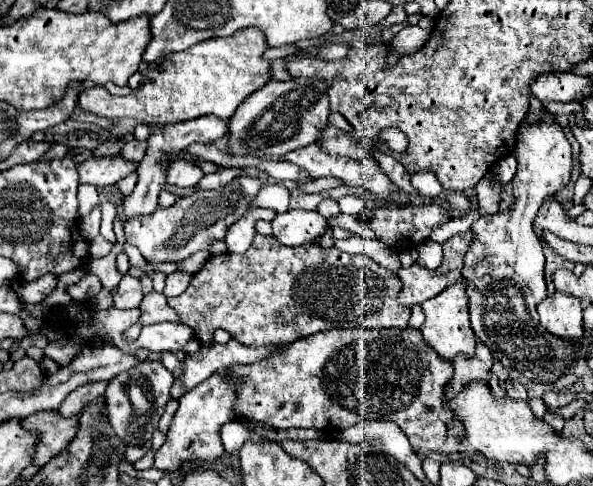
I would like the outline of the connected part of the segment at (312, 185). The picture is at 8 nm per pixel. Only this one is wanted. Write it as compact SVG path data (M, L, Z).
M322 177L322 179L310 179L306 183L298 185L300 189L308 191L308 193L316 193L316 191L324 191L324 189L332 189L332 187L342 187L342 181L334 181L334 177Z

